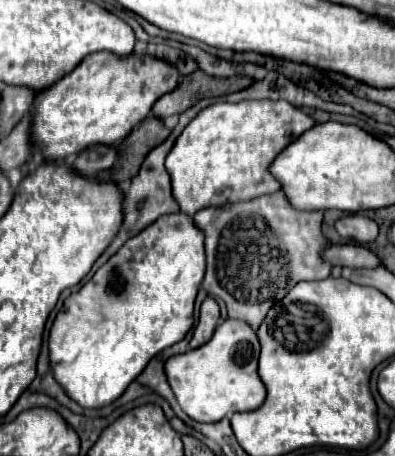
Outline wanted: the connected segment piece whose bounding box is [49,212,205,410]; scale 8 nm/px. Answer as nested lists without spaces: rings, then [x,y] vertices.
[[[181,212],[165,214],[141,234],[129,238],[89,282],[73,292],[57,314],[49,332],[49,368],[65,394],[83,408],[103,408],[117,400],[161,350],[181,342],[193,326],[197,288],[205,274],[203,234]]]

